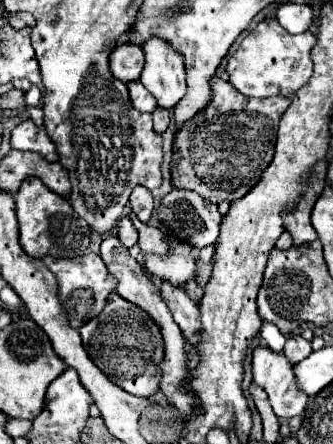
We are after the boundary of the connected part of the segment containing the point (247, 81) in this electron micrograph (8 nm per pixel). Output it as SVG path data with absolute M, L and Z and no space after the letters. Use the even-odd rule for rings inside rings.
M265 19L257 23L255 31L251 31L241 47L235 51L235 55L229 59L227 73L229 81L235 89L239 89L247 97L293 97L311 77L313 73L313 61L311 61L311 49L315 45L313 33L299 33L291 35L287 33L277 19Z

